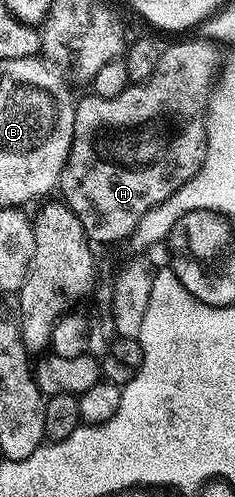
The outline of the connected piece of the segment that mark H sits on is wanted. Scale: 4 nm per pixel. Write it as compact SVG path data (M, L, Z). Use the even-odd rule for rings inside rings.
M201 38L185 40L170 48L168 45L161 53L155 74L151 74L151 78L142 84L130 83L123 94L115 94L115 98L86 94L82 100L80 97L76 101L73 141L61 171L59 196L73 211L75 218L79 218L94 245L128 241L139 218L143 218L147 210L163 202L196 174L205 157L203 111L215 72L213 48L212 43Z

